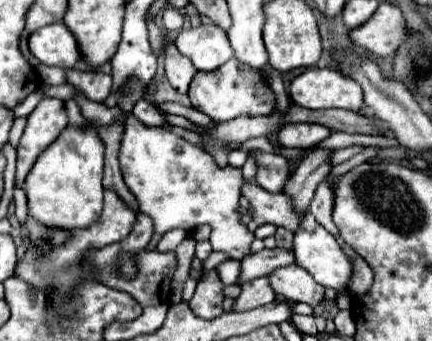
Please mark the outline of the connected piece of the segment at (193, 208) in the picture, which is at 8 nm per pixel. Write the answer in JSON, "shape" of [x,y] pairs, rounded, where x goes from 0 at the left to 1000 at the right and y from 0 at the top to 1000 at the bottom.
{"shape":[[[174,261],[169,290],[178,296],[188,337],[220,372],[252,372],[262,355],[285,343],[285,402],[275,431],[275,484],[285,531],[313,572],[326,625],[354,642],[350,730],[363,724],[368,701],[396,672],[424,672],[433,683],[451,677],[465,654],[488,660],[484,707],[493,736],[525,742],[535,760],[563,760],[576,742],[576,718],[590,701],[581,677],[558,654],[549,625],[558,548],[567,537],[558,490],[525,484],[512,496],[493,455],[438,425],[428,408],[410,402],[377,372],[340,372],[308,331],[285,331],[275,314],[248,314],[197,284],[192,267]]]}

